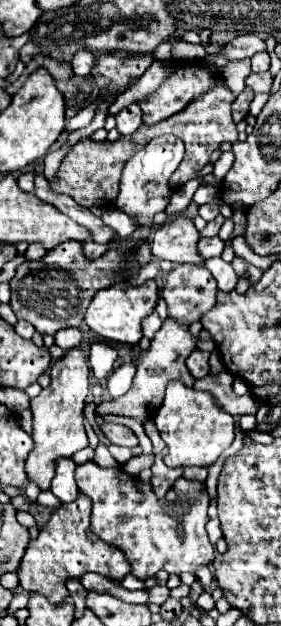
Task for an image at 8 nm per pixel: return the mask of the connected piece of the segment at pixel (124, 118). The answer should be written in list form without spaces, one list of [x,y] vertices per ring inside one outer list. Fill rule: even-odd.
[[[131,103],[129,107],[125,107],[123,111],[119,111],[115,115],[117,121],[117,131],[119,135],[133,135],[139,127],[141,127],[141,109],[137,107],[137,103]]]

